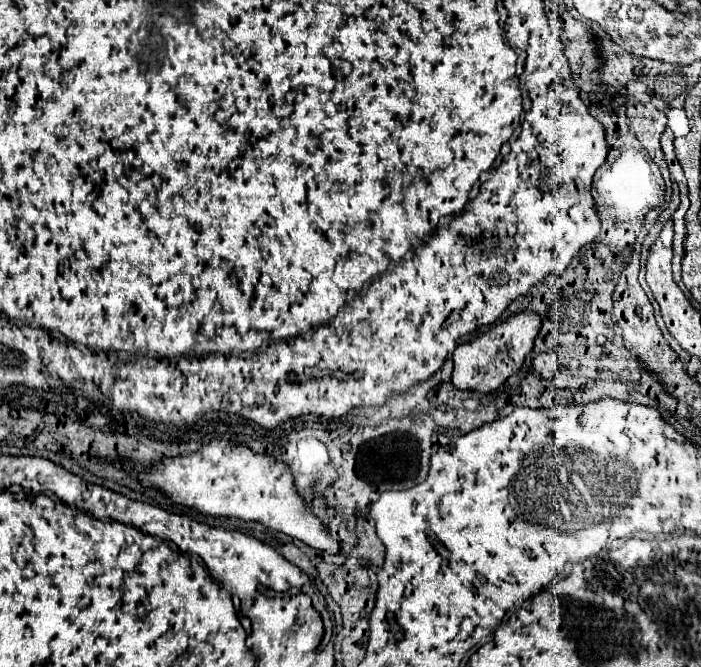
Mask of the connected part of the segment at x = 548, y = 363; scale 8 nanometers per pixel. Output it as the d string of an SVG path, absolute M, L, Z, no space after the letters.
M552 351L538 353L538 355L534 357L532 365L534 365L534 371L540 373L540 377L544 377L544 379L550 379L550 377L554 377L554 375L560 371L558 357L556 357L556 353L552 353Z

